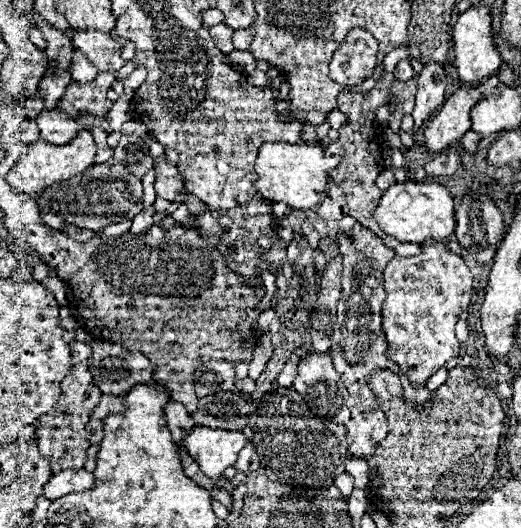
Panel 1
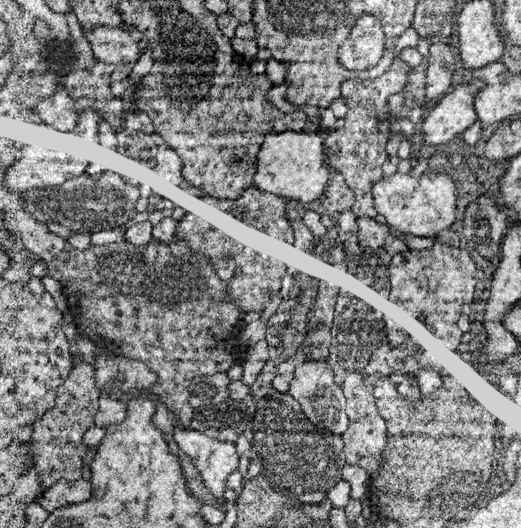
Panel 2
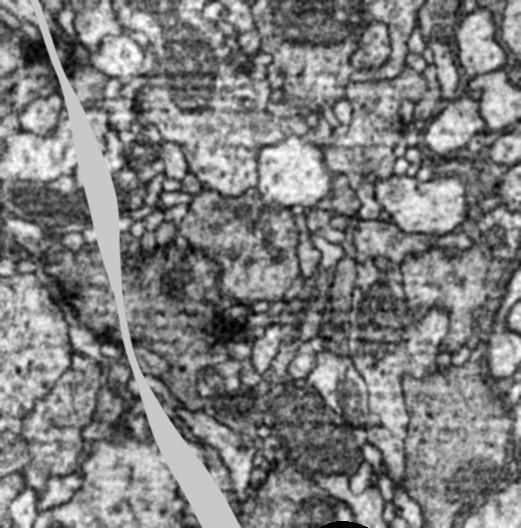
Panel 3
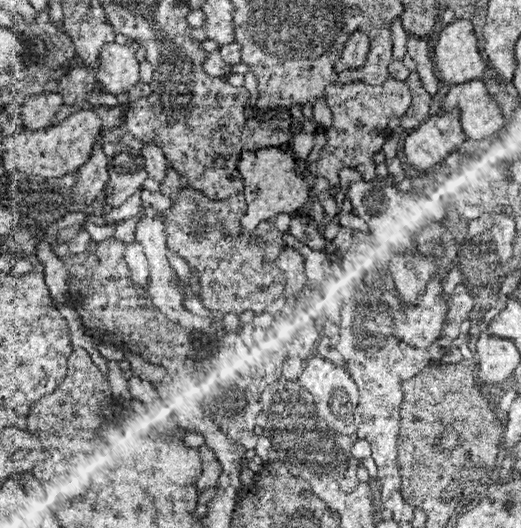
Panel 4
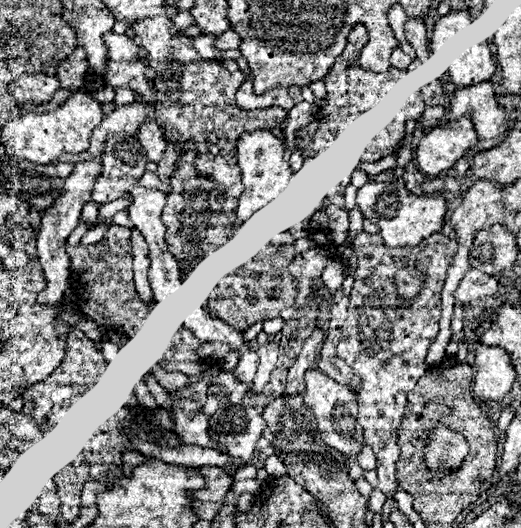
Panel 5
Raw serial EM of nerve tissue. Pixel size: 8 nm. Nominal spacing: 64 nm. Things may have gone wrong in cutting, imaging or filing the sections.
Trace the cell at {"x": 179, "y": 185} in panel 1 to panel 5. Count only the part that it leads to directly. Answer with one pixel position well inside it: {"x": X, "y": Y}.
{"x": 149, "y": 136}

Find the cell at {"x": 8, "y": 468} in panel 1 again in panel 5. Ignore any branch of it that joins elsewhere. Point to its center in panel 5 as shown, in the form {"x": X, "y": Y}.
{"x": 6, "y": 430}

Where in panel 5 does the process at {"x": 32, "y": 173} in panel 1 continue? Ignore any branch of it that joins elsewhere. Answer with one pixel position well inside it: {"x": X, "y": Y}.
{"x": 41, "y": 139}

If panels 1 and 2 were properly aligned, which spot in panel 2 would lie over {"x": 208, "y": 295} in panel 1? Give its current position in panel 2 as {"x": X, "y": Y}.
{"x": 202, "y": 305}

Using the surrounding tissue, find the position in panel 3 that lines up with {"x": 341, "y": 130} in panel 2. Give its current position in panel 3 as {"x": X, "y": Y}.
{"x": 347, "y": 136}

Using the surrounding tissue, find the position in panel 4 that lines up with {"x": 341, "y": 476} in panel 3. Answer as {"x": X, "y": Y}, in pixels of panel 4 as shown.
{"x": 330, "y": 479}

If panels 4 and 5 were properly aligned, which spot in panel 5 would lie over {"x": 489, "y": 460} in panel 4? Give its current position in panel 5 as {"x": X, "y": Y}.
{"x": 490, "y": 471}

